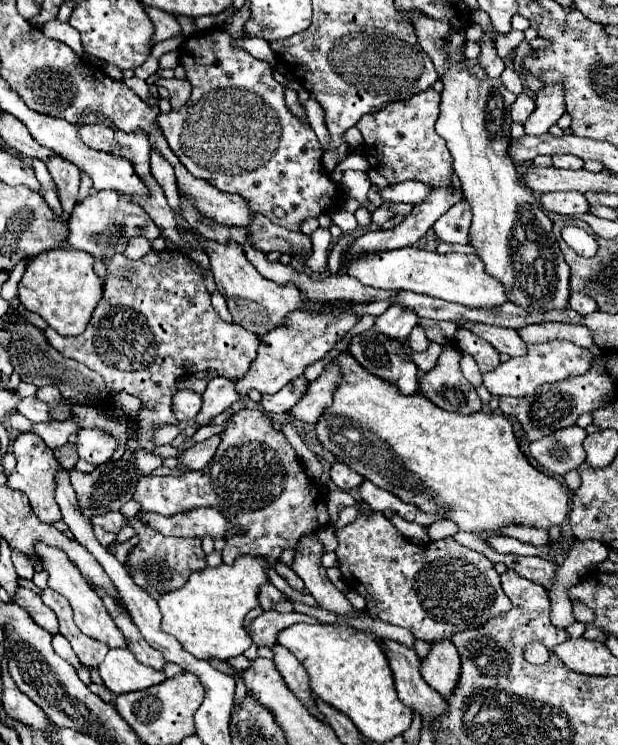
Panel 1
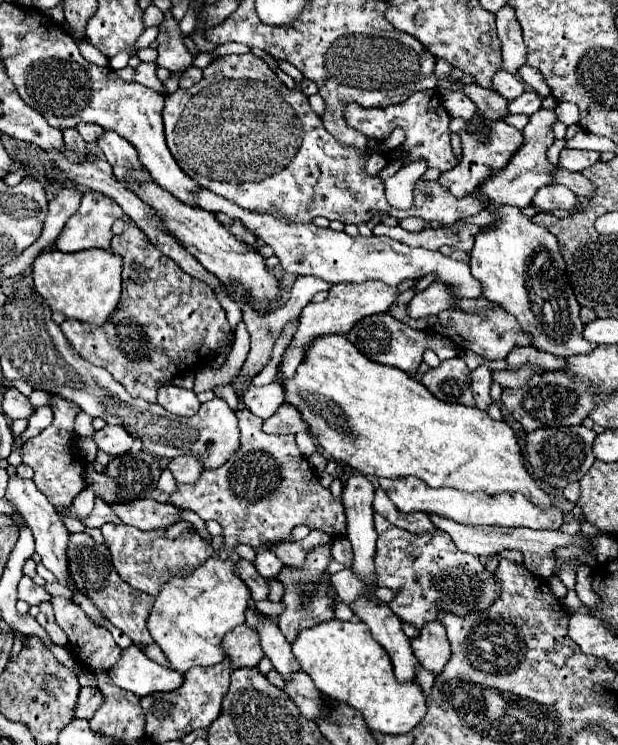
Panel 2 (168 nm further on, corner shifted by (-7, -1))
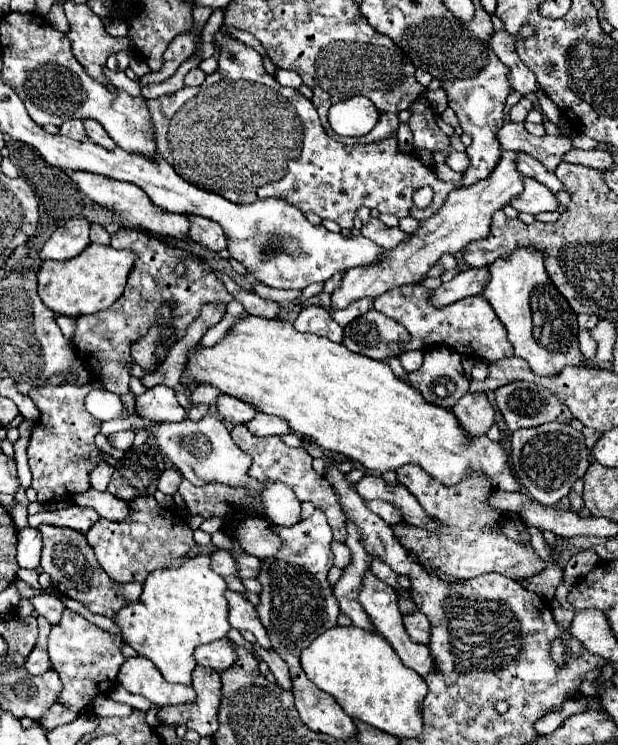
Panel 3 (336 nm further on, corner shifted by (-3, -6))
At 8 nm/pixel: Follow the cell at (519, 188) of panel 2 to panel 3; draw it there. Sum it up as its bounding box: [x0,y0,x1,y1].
[331,152,525,308]

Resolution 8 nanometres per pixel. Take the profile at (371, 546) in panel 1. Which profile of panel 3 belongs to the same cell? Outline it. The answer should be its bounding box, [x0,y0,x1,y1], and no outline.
[371,558,409,596]

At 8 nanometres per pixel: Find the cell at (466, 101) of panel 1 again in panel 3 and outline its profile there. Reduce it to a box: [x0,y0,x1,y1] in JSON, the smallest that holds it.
[483,248,583,376]

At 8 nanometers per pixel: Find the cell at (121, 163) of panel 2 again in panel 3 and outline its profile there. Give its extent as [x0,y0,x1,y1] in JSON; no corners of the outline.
[83,118,115,150]

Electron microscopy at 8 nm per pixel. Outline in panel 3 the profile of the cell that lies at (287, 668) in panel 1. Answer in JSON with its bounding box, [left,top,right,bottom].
[225,590,271,648]

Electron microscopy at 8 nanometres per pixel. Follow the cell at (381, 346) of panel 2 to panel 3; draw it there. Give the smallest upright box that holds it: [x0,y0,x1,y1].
[343,308,409,360]

